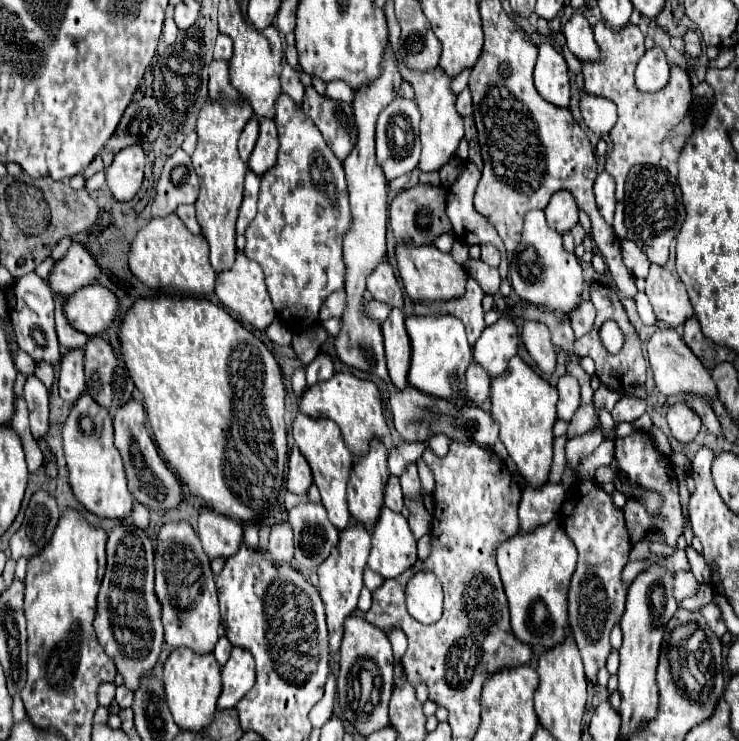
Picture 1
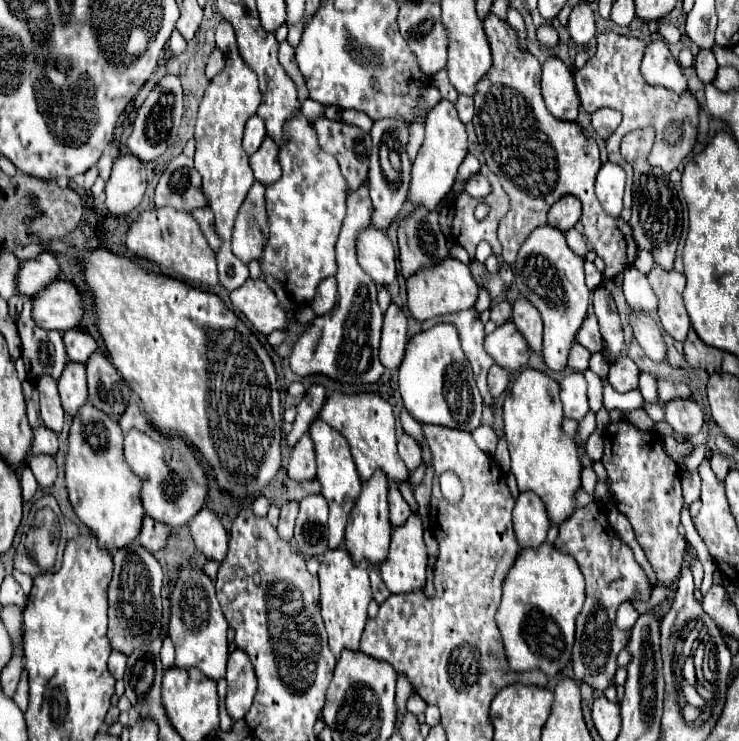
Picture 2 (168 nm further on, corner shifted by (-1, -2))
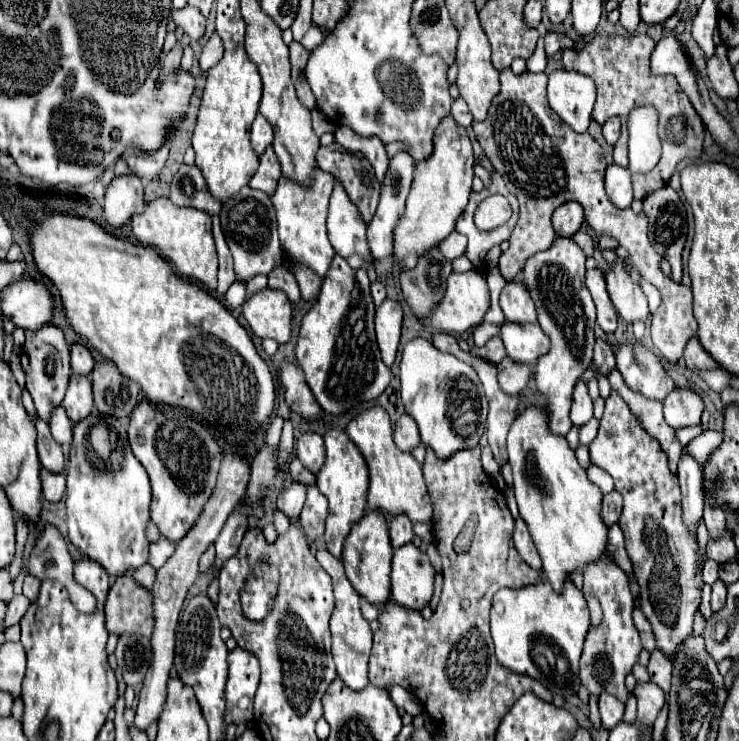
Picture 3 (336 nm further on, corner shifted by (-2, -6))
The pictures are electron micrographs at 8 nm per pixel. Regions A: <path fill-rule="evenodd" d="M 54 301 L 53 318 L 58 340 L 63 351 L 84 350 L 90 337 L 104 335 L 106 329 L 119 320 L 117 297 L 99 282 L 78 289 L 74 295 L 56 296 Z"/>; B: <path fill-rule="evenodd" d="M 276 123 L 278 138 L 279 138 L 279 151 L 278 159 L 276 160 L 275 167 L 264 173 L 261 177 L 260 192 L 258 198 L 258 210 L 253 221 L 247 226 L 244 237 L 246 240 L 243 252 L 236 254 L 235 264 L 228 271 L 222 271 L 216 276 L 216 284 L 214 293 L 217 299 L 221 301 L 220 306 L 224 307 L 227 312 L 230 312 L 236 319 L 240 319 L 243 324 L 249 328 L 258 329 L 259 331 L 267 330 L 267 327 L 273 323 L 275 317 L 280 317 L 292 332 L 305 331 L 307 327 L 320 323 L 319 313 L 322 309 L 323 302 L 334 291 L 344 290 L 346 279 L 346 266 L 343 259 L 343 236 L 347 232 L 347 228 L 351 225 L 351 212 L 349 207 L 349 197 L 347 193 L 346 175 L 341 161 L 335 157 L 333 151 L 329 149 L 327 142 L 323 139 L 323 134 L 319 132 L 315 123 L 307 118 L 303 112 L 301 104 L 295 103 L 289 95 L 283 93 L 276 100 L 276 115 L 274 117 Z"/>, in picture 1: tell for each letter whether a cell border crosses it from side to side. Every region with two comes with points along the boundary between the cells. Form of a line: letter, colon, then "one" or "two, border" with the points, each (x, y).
A: two, border (66, 296), (62, 303), (63, 314), (66, 320), (75, 329), (84, 332), (89, 337)
B: two, border (243, 251), (248, 258), (254, 260), (260, 267), (269, 298), (278, 315)

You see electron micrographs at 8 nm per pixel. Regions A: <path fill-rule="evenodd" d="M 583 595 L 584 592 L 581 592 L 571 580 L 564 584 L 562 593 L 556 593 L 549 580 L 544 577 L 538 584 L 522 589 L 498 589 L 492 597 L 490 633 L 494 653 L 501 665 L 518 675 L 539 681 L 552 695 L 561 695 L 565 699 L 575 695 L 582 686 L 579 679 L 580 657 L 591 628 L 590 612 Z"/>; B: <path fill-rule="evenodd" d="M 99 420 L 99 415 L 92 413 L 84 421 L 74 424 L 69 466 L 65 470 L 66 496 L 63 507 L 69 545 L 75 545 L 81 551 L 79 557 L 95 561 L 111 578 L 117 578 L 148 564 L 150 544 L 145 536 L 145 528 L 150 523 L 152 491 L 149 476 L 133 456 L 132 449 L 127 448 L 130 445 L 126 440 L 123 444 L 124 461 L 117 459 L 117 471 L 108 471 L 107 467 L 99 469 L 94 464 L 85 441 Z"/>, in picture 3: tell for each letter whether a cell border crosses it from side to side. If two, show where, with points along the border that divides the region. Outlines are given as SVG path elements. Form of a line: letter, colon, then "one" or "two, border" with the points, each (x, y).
A: one
B: one

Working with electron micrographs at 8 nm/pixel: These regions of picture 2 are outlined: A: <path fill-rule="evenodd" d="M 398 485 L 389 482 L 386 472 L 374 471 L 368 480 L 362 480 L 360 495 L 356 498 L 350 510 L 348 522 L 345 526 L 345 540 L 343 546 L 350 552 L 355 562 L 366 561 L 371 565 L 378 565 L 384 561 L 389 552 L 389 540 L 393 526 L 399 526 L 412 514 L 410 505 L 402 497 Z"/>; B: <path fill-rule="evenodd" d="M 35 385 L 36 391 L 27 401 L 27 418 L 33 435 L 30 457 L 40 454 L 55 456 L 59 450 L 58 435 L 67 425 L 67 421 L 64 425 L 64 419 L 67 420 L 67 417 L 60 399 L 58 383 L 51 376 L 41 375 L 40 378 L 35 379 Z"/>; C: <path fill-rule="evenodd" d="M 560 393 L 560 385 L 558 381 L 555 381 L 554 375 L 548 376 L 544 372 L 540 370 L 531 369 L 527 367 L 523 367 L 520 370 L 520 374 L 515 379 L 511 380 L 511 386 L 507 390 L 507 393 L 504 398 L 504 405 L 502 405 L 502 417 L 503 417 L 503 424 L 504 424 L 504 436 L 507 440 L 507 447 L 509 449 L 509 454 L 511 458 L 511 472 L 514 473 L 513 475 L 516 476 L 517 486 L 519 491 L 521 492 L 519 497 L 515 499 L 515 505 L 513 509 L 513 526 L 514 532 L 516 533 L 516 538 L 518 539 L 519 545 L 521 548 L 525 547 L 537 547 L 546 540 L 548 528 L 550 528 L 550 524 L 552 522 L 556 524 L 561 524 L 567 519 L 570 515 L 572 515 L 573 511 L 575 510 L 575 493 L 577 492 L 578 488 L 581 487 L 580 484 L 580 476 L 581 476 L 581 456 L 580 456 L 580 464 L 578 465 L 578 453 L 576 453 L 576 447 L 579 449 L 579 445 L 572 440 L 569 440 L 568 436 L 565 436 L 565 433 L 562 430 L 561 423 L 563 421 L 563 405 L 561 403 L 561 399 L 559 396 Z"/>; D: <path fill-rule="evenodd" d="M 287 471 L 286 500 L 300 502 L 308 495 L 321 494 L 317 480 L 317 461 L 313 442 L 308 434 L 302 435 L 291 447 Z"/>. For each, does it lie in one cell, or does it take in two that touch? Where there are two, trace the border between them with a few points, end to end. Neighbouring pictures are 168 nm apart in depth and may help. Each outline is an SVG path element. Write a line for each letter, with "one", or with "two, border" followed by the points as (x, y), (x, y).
A: two, border (389, 482), (386, 499), (388, 503), (388, 517), (393, 525)
B: two, border (36, 391), (41, 420), (58, 434)
C: two, border (521, 492), (531, 490), (544, 503), (548, 519), (551, 522)
D: two, border (316, 479), (314, 478), (311, 481), (289, 480)

